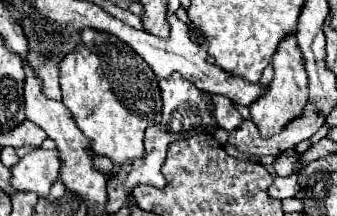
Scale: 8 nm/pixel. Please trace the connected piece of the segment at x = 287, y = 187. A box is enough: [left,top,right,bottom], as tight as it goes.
[269,175,299,199]

